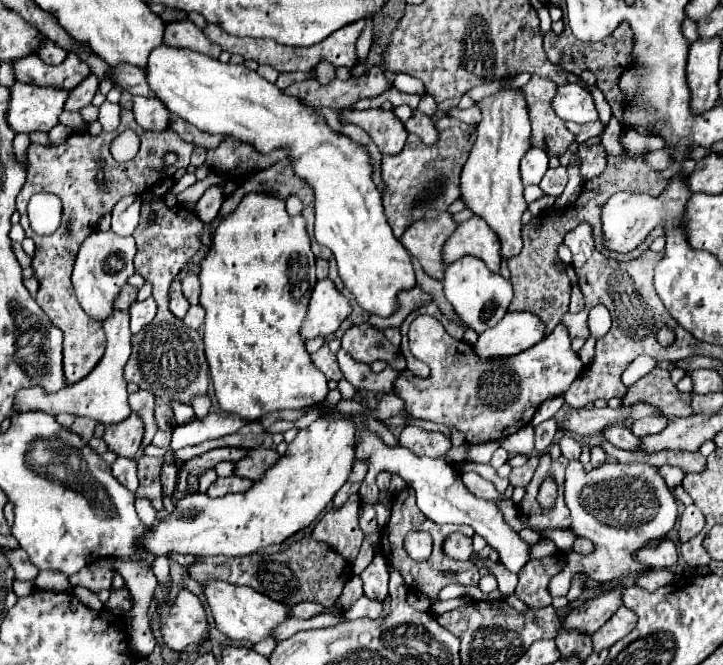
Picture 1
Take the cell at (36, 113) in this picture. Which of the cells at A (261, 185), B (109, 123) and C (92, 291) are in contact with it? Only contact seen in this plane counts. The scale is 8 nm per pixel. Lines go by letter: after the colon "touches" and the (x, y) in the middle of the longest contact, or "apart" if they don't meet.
A: apart
B: apart
C: apart

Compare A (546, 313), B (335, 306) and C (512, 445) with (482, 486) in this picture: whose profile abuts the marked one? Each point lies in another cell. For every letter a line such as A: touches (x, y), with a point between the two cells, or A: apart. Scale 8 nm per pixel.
A: apart
B: apart
C: apart

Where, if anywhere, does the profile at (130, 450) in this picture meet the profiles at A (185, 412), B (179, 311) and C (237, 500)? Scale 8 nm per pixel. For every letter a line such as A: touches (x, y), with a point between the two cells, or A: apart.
A: apart
B: apart
C: apart

